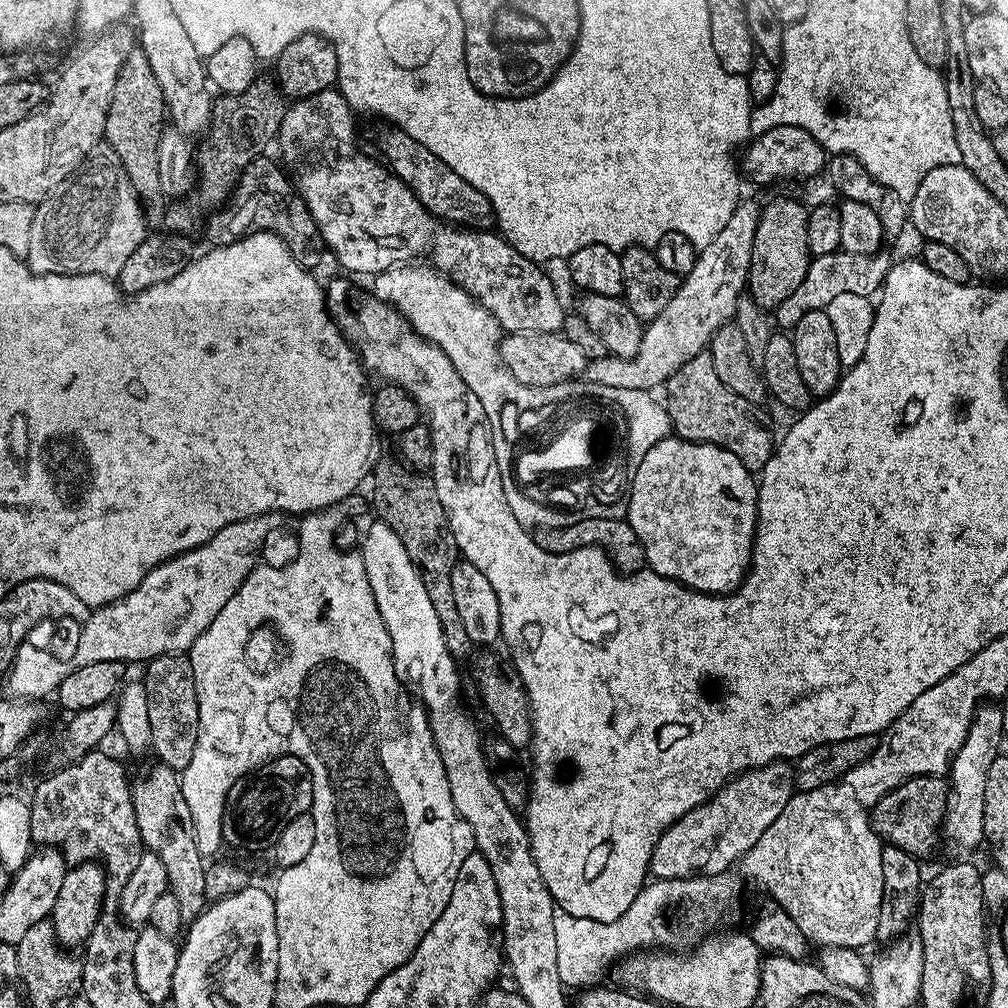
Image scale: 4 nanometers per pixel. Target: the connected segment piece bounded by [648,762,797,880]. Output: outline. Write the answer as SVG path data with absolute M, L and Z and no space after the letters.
M788 762L768 764L765 768L751 768L749 772L741 772L732 777L706 803L690 810L664 831L650 854L649 873L657 880L681 880L687 876L717 876L719 872L729 871L733 866L739 865L750 846L754 846L754 842L758 842L758 838L770 830L774 818L786 810L786 802L790 802L796 791L796 774L793 765Z

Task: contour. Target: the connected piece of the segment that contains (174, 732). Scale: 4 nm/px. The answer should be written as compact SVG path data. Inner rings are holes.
M187 655L155 656L147 661L148 668L142 675L142 683L146 690L146 702L150 706L150 738L152 739L151 751L156 752L155 759L159 763L170 767L177 774L190 766L190 758L194 758L194 746L198 746L198 694L194 686L194 670Z

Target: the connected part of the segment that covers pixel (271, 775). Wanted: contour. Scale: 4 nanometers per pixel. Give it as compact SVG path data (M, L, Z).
M279 756L234 782L222 814L224 844L232 848L249 848L252 852L259 848L271 849L288 823L311 807L312 775L307 766L296 756Z

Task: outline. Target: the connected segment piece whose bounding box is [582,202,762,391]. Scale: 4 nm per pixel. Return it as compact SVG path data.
M759 203L737 204L734 214L730 214L730 222L722 226L718 238L714 238L710 246L699 249L694 270L681 279L666 310L647 321L639 354L629 360L611 354L588 360L582 373L583 379L615 389L656 390L654 388L659 384L660 387L667 385L668 379L682 365L690 362L690 358L705 351L716 331L735 317L738 302L745 295L750 258L754 250L754 234L758 230L761 211Z

